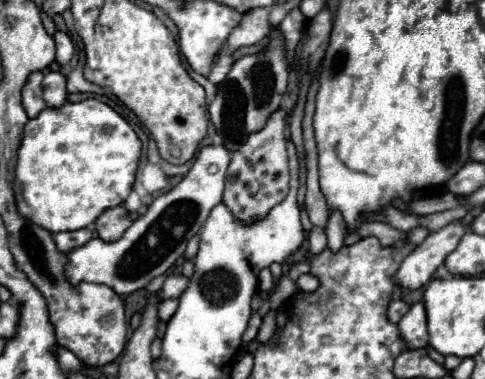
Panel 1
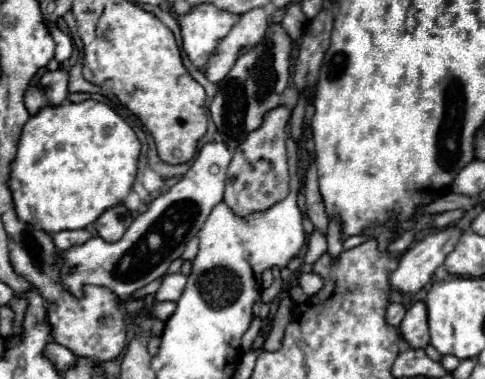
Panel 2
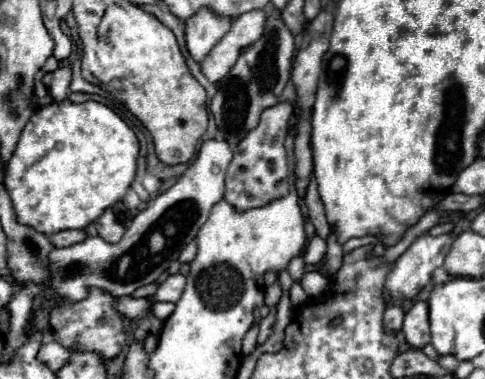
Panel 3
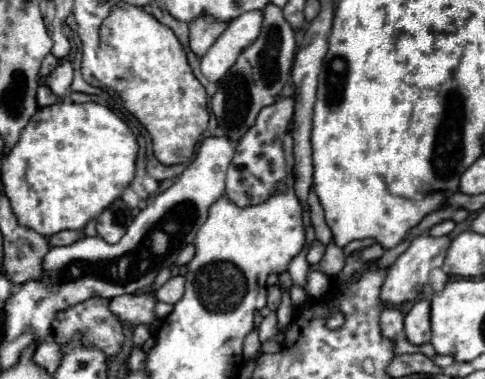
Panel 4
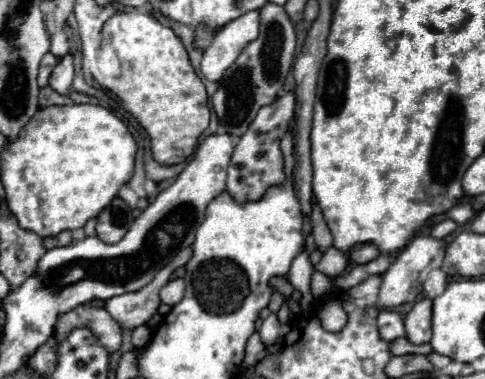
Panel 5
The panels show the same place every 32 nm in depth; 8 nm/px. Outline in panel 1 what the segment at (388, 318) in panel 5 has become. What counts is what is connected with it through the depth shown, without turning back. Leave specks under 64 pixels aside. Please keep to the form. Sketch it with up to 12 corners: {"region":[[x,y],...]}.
{"region":[[404,300],[390,302],[388,318],[398,324],[408,312]]}

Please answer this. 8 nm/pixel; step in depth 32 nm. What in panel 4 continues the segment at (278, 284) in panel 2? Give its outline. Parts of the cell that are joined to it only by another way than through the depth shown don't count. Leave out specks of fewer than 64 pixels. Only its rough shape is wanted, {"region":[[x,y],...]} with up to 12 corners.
{"region":[[269,286],[267,307],[276,311],[281,302],[282,291]]}

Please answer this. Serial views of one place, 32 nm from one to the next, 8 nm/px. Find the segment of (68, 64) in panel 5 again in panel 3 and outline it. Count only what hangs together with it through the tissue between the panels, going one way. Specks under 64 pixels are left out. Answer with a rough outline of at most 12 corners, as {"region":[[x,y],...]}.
{"region":[[70,66],[44,74],[42,82],[54,102],[68,98]]}

